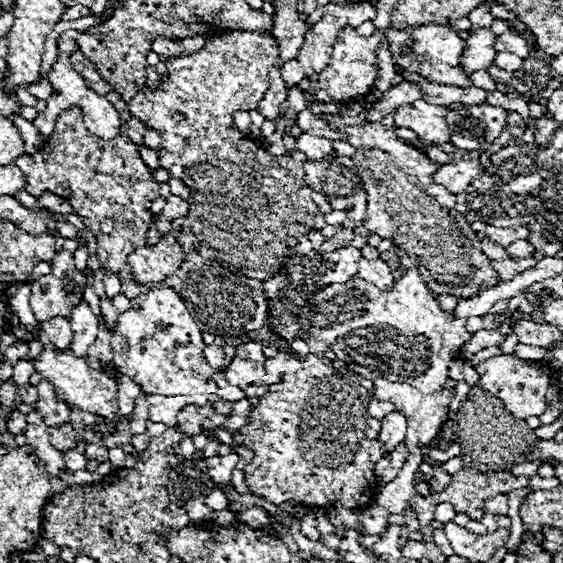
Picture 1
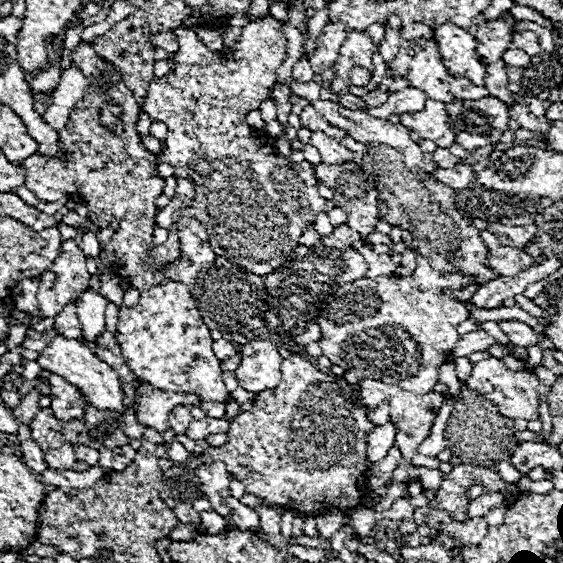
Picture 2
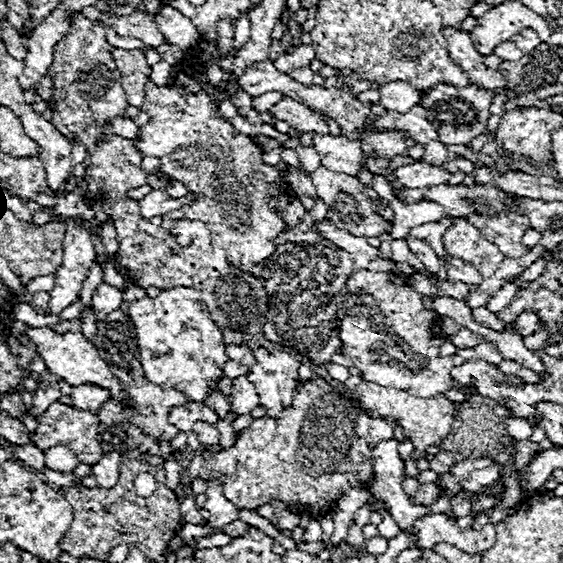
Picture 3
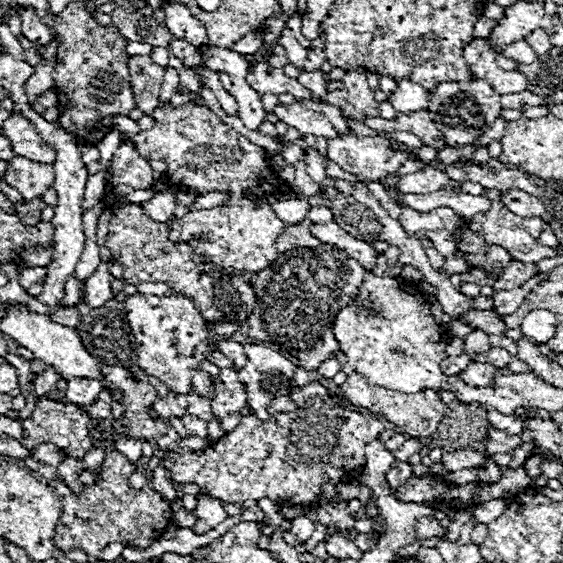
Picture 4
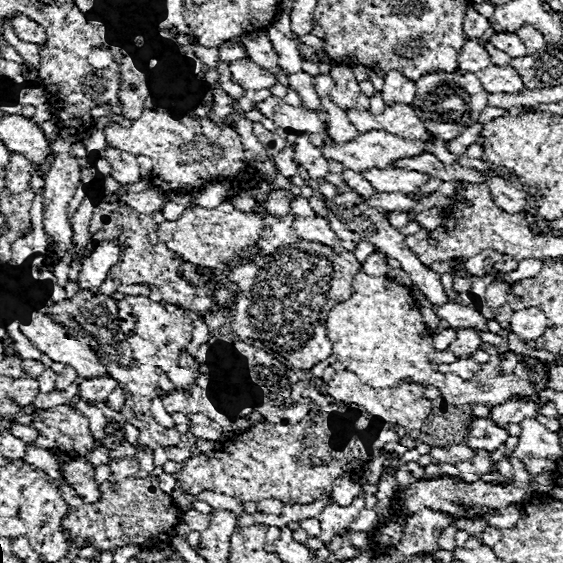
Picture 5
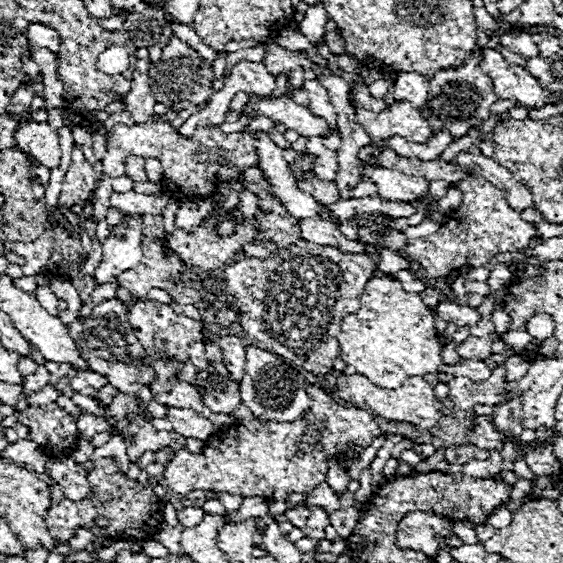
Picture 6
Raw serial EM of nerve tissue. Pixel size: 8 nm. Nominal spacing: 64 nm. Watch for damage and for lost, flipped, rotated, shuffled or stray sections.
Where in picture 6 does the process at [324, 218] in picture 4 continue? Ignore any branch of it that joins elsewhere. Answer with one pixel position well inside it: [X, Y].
[301, 205]

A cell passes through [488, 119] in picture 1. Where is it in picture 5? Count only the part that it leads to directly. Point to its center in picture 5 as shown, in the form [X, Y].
[448, 104]

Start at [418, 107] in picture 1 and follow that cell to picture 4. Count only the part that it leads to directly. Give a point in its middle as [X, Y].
[420, 124]

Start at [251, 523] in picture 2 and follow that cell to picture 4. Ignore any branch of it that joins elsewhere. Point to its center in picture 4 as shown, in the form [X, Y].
[210, 513]

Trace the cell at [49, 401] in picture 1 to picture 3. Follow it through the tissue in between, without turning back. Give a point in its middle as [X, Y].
[91, 398]

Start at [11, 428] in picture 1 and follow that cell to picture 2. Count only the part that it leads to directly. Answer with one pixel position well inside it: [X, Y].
[29, 406]

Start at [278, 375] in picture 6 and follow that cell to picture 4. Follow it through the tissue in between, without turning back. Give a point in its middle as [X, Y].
[269, 379]

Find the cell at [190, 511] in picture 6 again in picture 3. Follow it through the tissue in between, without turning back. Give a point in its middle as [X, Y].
[190, 514]

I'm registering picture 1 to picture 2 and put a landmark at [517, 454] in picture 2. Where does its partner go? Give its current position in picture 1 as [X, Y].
[525, 451]

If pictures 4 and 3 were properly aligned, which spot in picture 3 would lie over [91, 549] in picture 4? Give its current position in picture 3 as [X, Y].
[101, 553]

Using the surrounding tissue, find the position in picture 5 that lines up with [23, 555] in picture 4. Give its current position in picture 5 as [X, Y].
[34, 558]

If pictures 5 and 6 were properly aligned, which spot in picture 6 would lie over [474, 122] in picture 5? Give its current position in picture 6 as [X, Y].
[485, 125]

